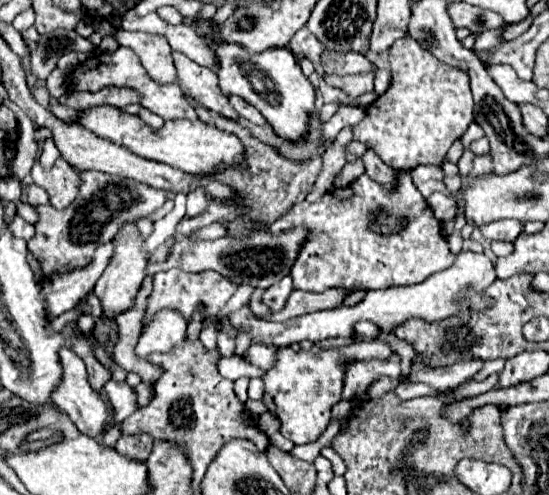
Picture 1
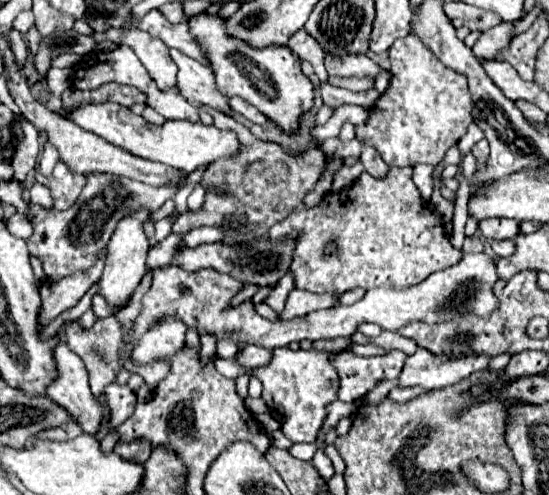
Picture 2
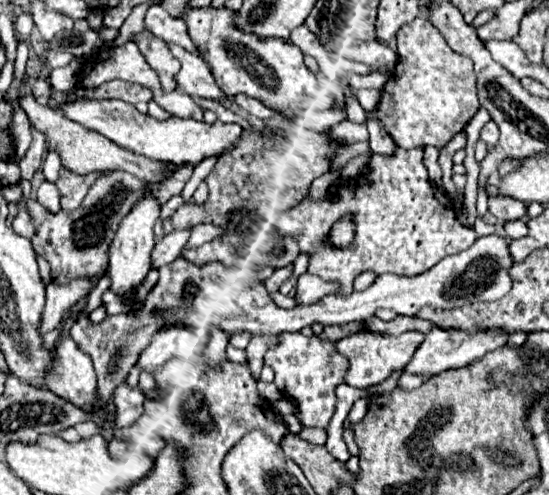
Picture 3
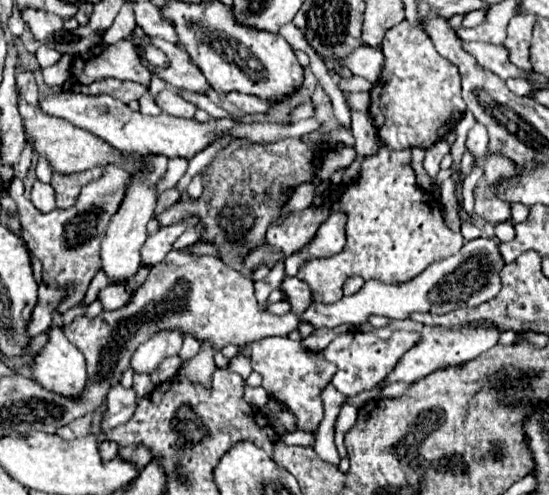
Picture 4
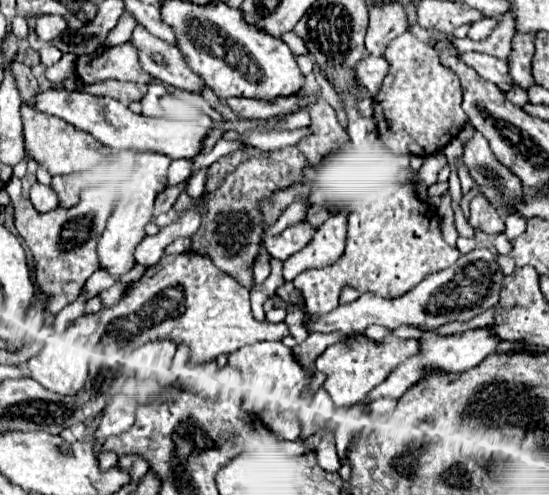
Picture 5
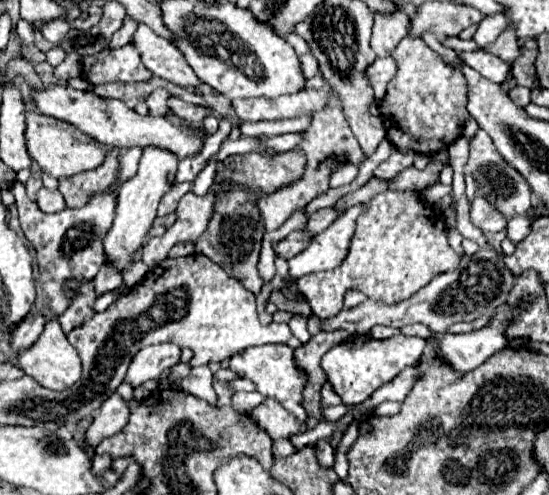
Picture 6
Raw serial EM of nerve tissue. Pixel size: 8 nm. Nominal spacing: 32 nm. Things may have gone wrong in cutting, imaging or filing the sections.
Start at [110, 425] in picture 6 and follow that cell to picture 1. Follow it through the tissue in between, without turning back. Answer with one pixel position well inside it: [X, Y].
[125, 400]

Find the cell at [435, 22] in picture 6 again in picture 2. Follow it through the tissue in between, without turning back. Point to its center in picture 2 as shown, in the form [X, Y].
[462, 15]

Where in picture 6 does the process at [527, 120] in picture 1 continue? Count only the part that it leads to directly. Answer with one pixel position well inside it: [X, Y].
[522, 96]

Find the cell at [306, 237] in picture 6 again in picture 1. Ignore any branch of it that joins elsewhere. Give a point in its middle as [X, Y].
[343, 252]

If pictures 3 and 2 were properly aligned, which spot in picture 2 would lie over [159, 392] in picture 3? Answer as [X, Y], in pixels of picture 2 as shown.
[148, 393]

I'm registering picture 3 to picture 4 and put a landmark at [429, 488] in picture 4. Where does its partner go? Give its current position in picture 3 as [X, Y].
[439, 485]

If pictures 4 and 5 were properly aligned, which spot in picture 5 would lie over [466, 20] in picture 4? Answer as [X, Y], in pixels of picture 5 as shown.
[469, 32]

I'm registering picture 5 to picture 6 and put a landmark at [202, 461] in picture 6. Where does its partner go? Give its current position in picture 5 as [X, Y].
[207, 463]

